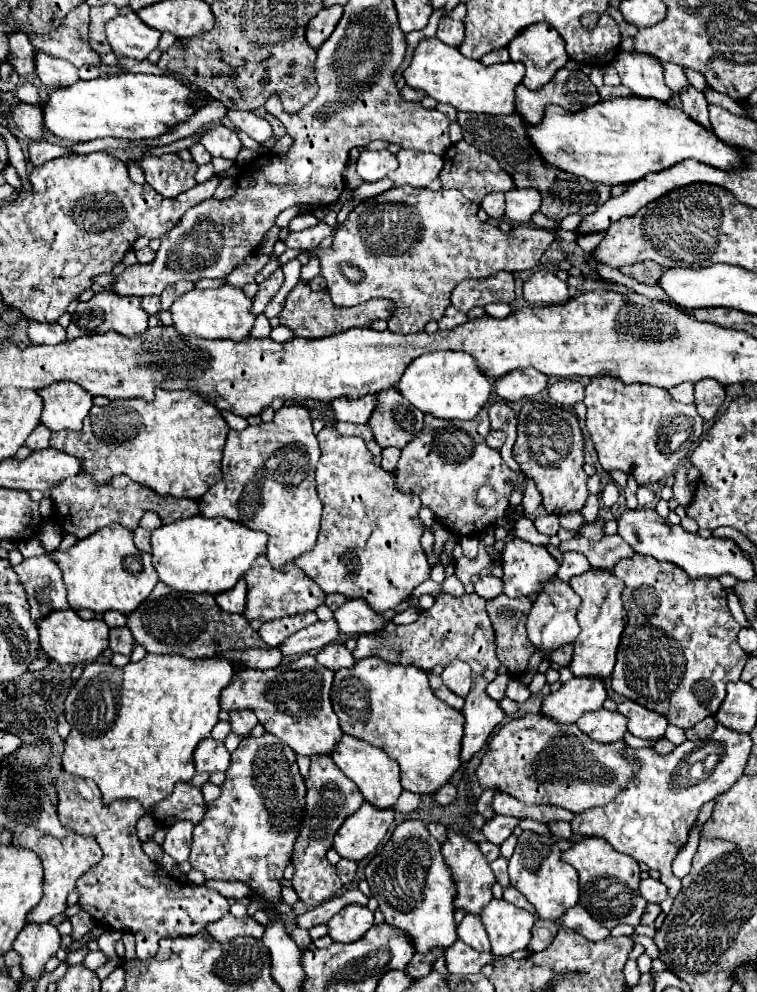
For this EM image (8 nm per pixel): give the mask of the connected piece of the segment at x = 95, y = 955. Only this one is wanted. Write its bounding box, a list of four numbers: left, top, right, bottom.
[82,950,108,970]

